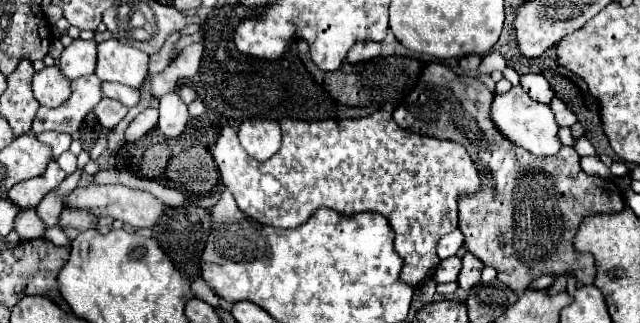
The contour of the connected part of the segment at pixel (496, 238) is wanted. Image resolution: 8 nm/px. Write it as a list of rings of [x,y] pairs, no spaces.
[[[430,62],[416,86],[416,106],[400,106],[394,112],[396,124],[406,130],[412,130],[422,136],[432,136],[440,140],[452,140],[466,148],[472,162],[478,166],[482,188],[472,196],[460,196],[460,230],[464,234],[464,246],[476,254],[484,264],[496,268],[498,278],[516,294],[522,294],[526,286],[544,274],[566,274],[572,272],[576,280],[582,284],[594,282],[594,258],[592,254],[580,254],[572,248],[576,230],[580,222],[590,214],[600,212],[620,212],[624,208],[622,190],[614,184],[614,180],[604,180],[598,176],[588,176],[580,168],[580,156],[574,148],[562,146],[562,150],[554,156],[534,156],[528,150],[520,150],[514,142],[508,142],[490,120],[494,92],[488,90],[480,80],[454,74],[448,66]]]

